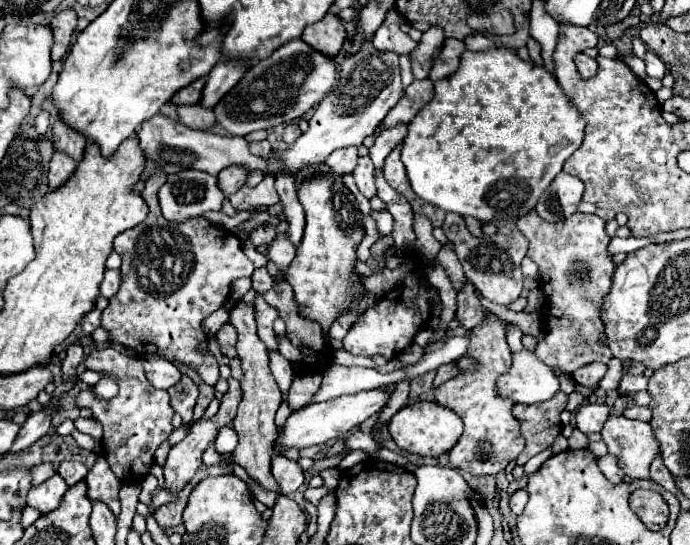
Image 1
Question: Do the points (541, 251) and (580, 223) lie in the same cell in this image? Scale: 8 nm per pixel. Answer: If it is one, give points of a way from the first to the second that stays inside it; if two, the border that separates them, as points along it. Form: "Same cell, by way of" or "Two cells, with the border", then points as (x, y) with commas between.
Same cell, by way of (559, 235)

